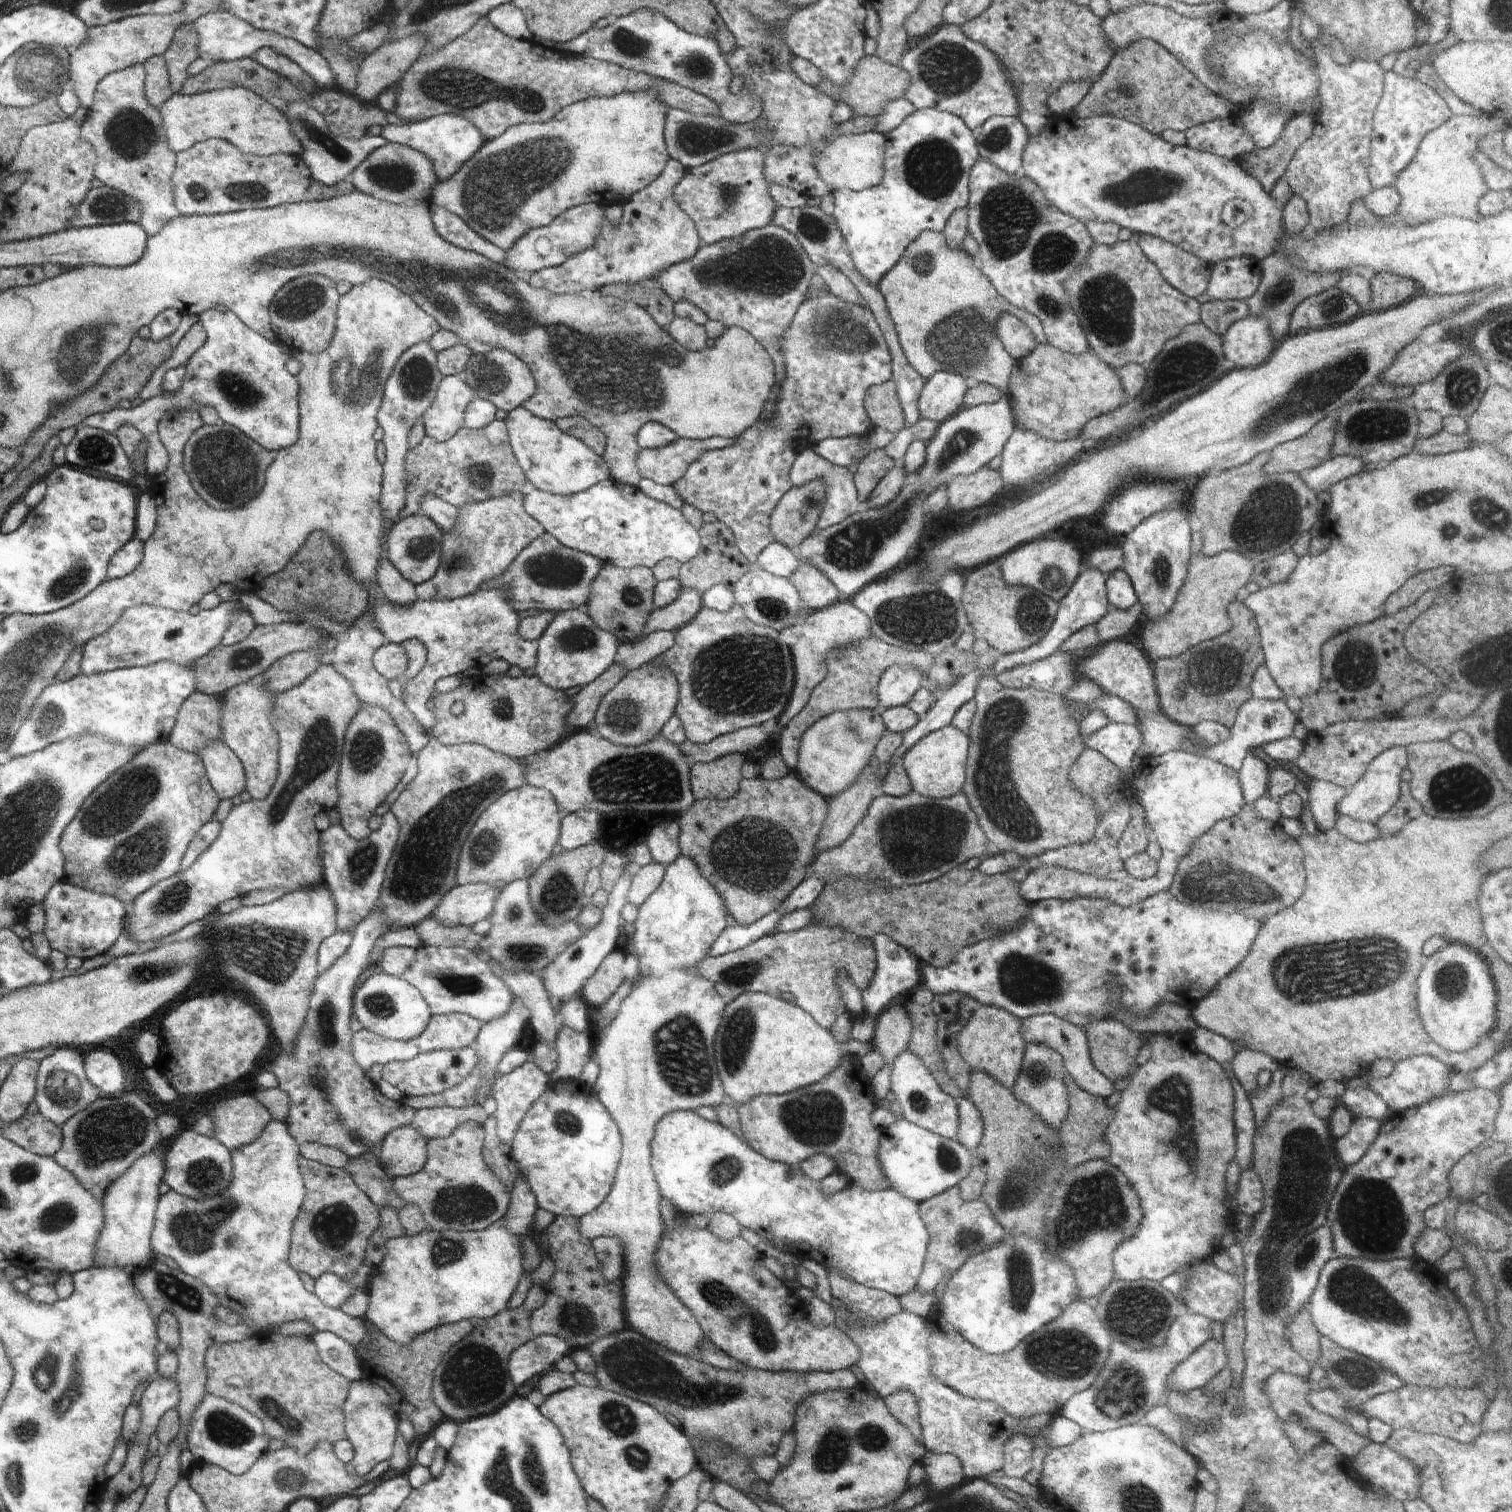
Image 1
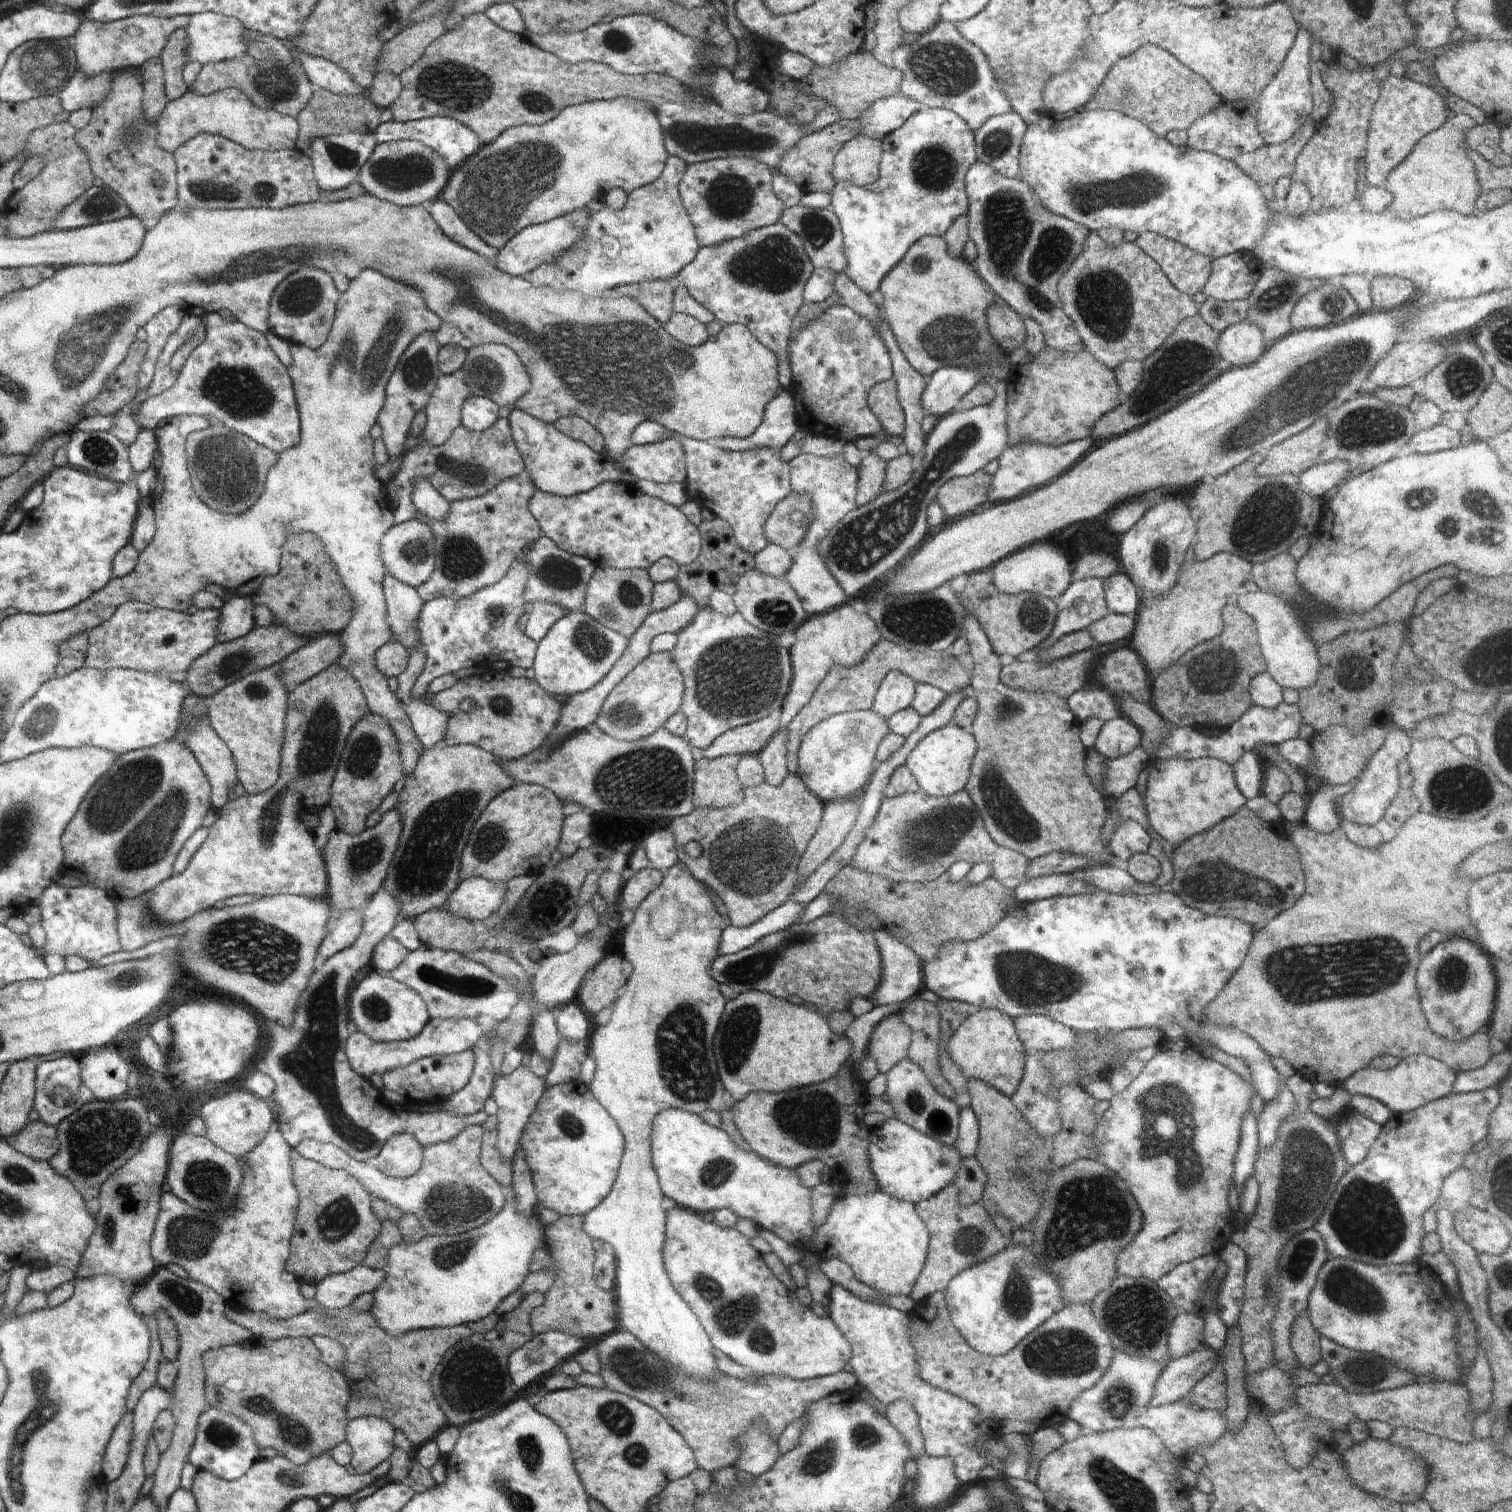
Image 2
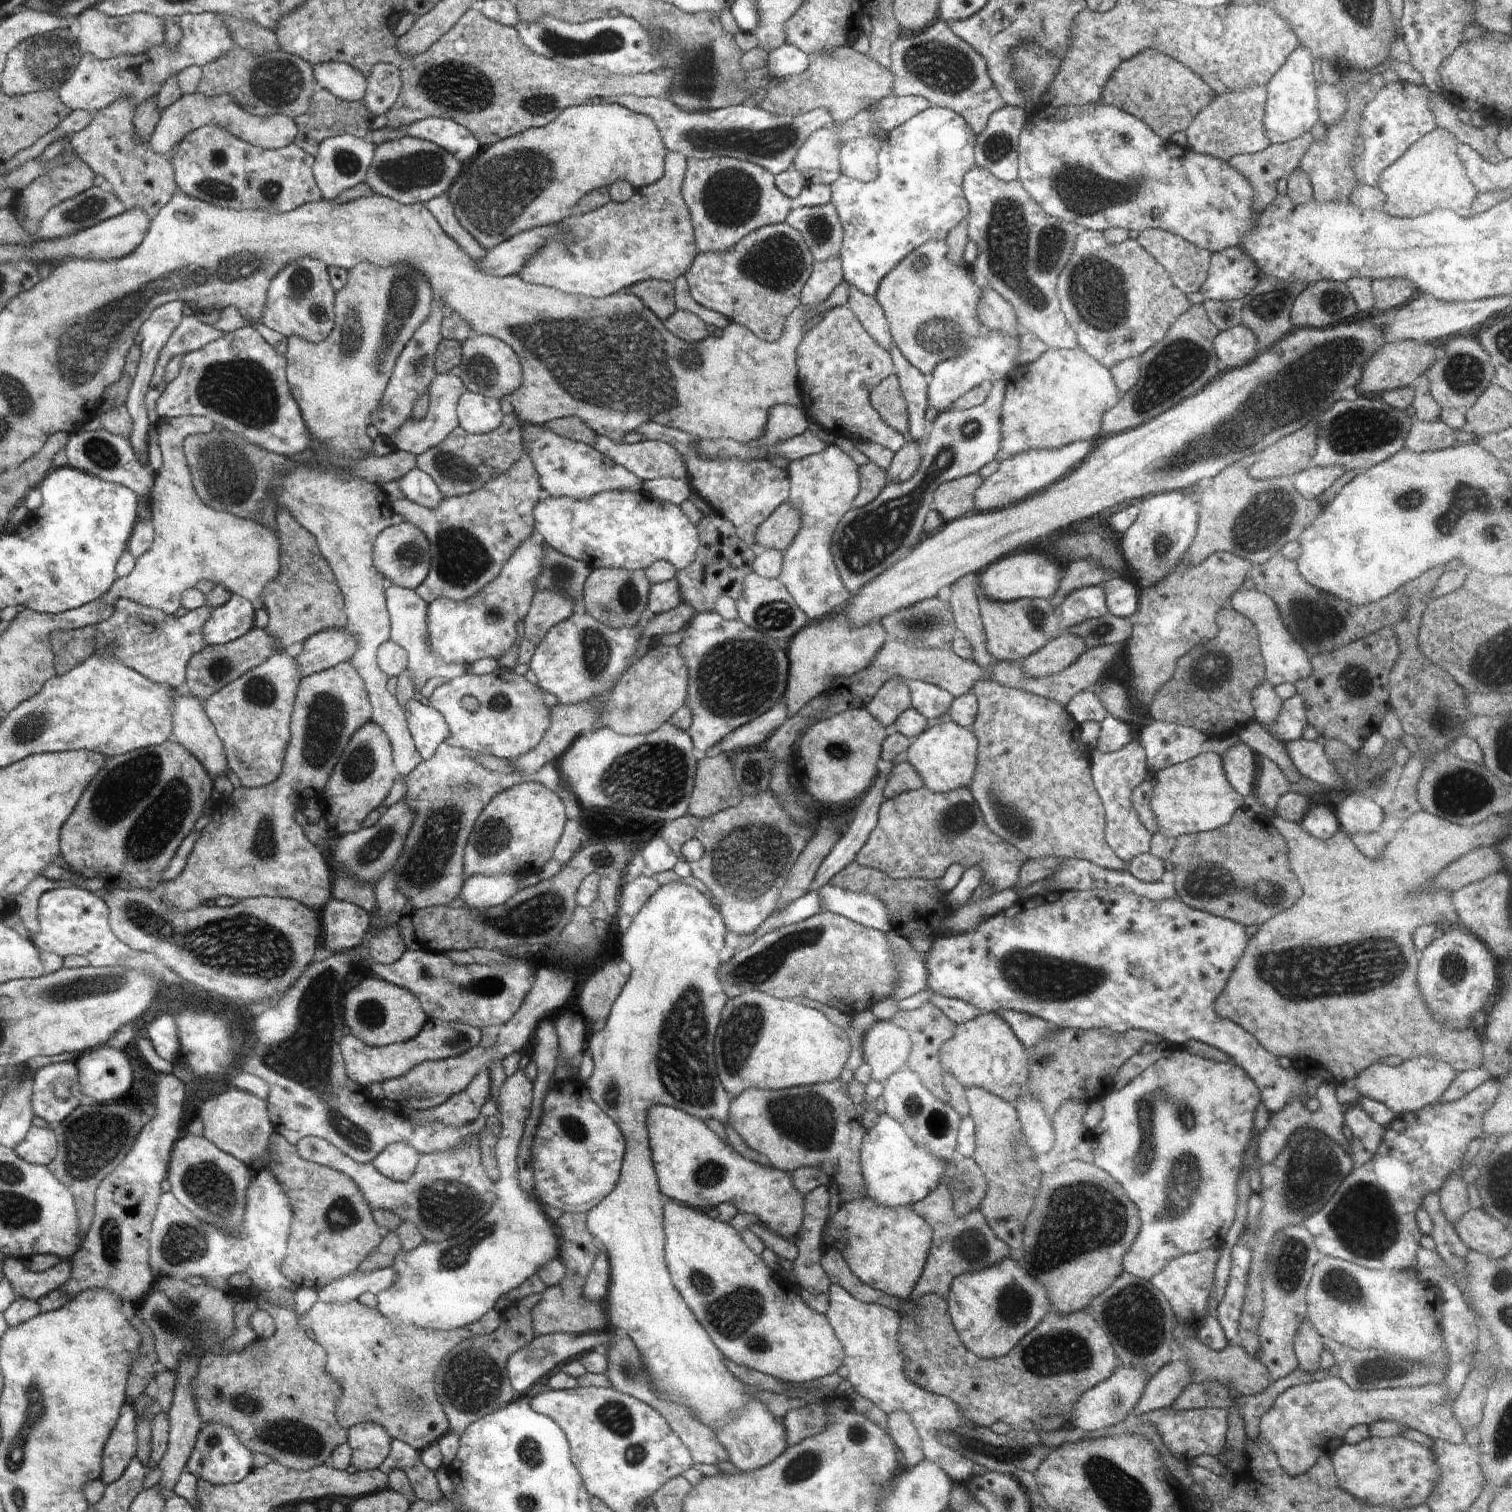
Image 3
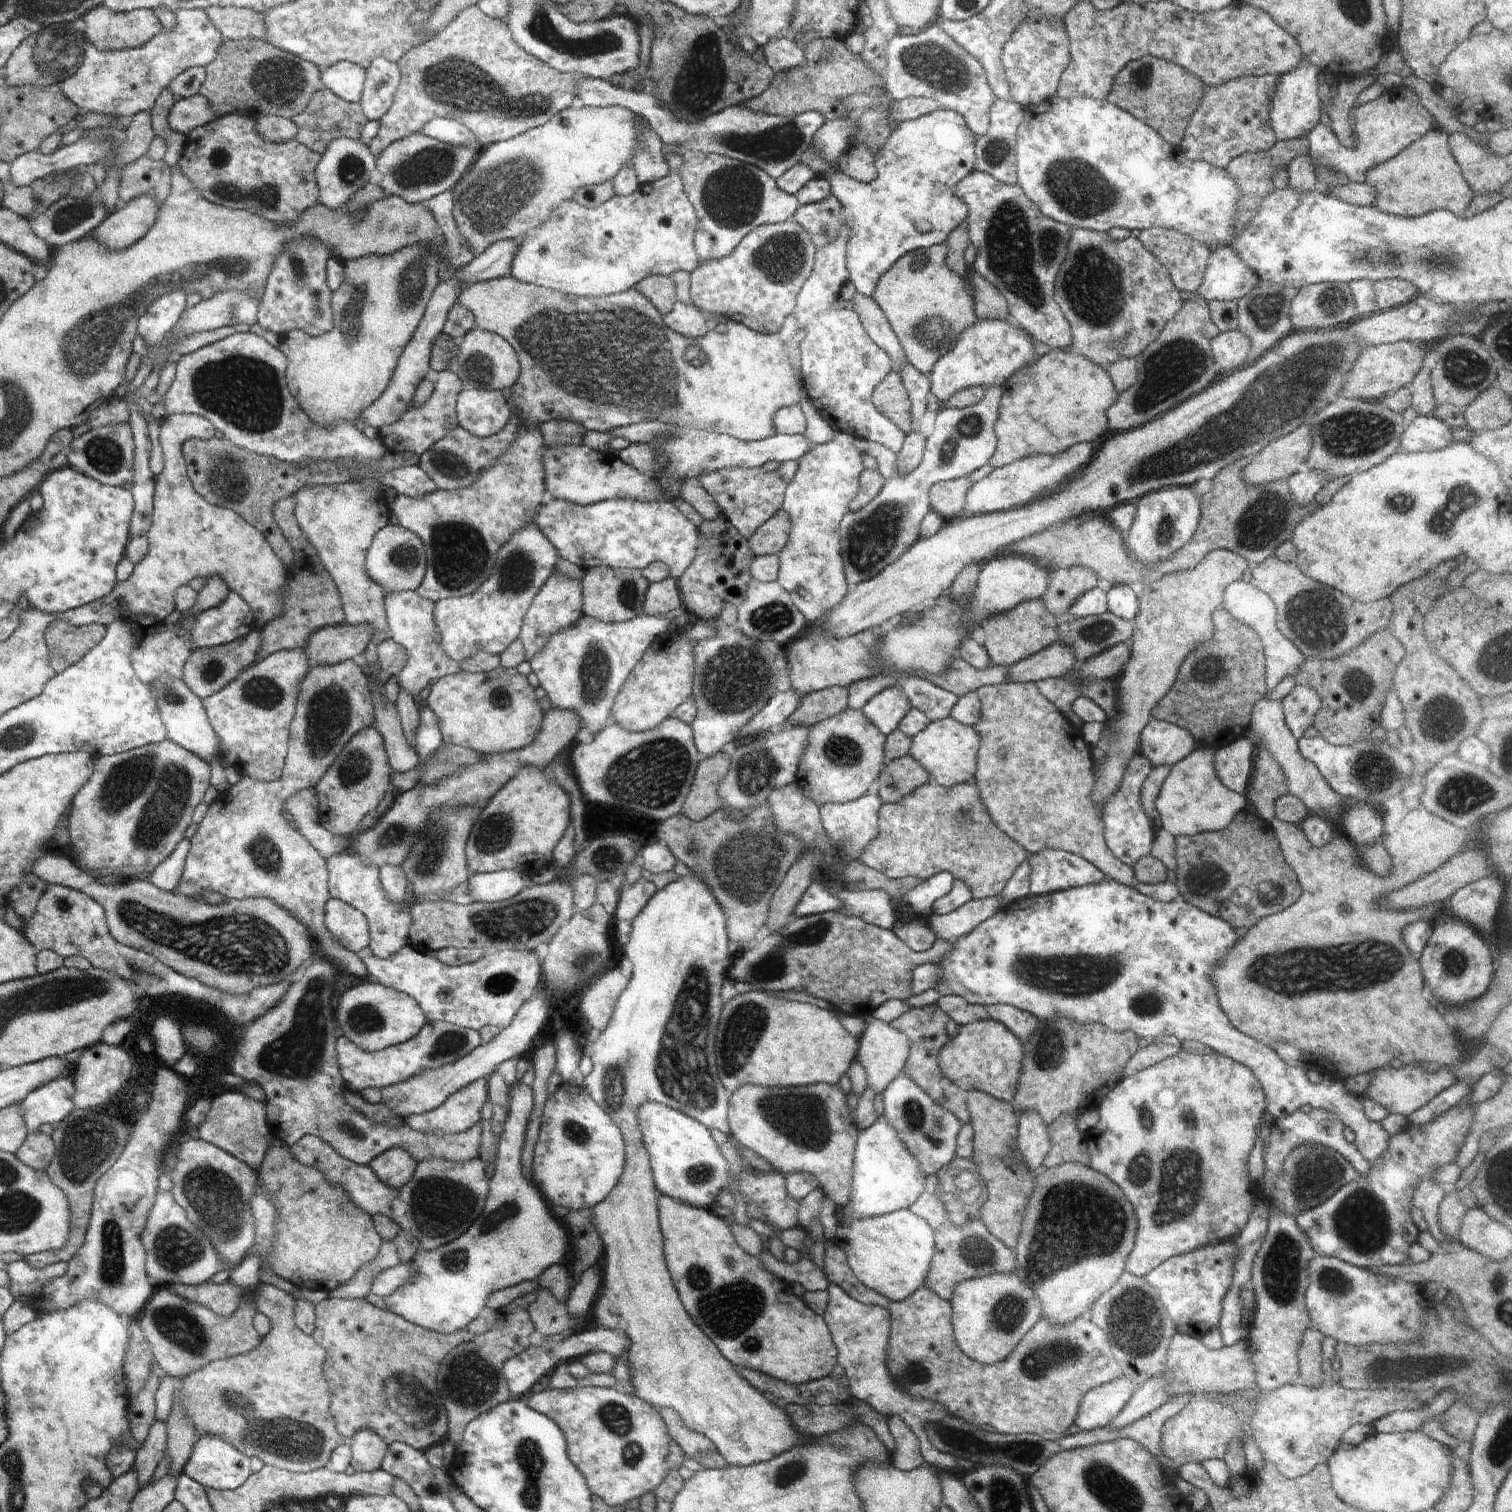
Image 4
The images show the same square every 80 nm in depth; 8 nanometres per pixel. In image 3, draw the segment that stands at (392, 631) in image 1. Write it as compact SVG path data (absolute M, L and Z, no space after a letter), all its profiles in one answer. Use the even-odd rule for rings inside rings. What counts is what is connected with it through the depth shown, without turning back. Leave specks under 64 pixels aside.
M534 533L512 553L500 574L474 596L461 601L438 597L430 602L426 615L429 651L448 664L470 665L480 659L499 660L516 650L517 664L528 666L533 647L526 637L518 644L516 623L524 620L530 610L535 580L542 568L544 545L544 540ZM417 701L408 702L407 722L414 744L421 754L421 758L429 759L440 743L444 743L449 735L449 726L442 721L441 714L430 706L421 706Z

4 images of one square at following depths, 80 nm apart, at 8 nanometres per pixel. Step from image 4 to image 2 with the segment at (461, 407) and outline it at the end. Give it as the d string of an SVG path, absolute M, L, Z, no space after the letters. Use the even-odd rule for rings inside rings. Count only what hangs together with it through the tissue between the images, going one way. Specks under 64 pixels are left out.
M472 395L462 405L461 424L471 431L485 431L498 420L498 409L489 398Z

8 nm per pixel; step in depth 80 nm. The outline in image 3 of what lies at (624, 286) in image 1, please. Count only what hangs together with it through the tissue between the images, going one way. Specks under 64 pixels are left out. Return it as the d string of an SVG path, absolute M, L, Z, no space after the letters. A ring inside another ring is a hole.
M648 279L625 288L624 292L640 298L662 322L670 318L670 315L677 310L675 290L672 283Z

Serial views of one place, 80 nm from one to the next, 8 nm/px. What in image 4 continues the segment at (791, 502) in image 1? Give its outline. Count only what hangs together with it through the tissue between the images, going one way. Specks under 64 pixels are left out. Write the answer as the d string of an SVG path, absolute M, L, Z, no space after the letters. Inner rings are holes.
M784 510L774 514L747 539L755 557L778 555L790 536L790 520Z

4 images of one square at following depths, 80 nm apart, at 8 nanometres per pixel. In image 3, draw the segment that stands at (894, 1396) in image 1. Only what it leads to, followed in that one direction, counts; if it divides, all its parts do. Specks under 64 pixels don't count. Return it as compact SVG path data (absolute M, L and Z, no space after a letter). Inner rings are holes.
M895 1410L888 1414L887 1427L890 1431L891 1437L894 1439L896 1446L901 1450L902 1455L905 1458L905 1464L901 1465L902 1468L906 1466L906 1469L913 1467L918 1464L921 1460L925 1459L921 1438L917 1433L916 1427L914 1426L912 1417L907 1412L903 1410Z

